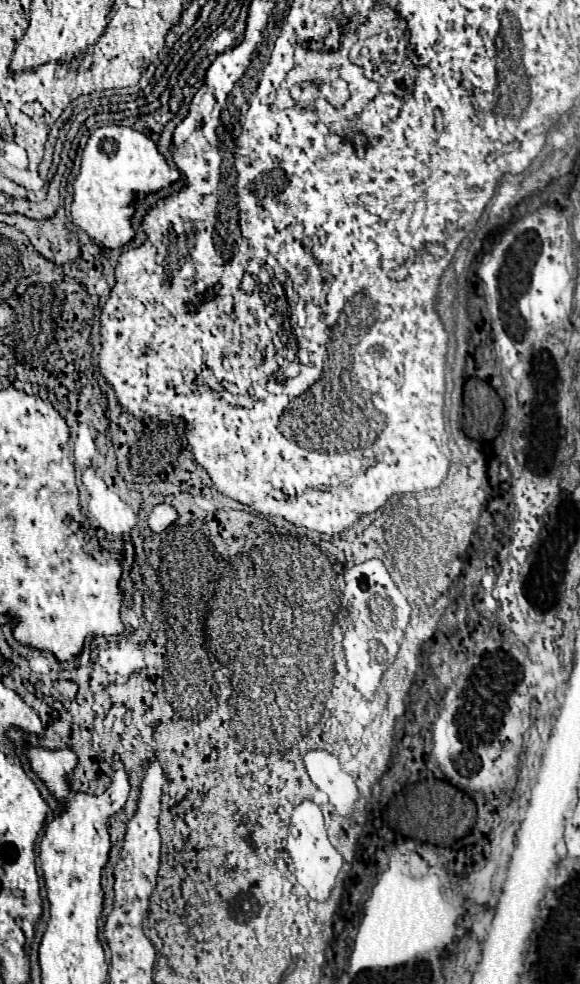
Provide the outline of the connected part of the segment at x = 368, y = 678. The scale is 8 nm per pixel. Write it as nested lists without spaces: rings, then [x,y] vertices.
[[[368,560],[352,566],[346,576],[344,612],[338,614],[338,624],[344,628],[344,652],[348,670],[354,676],[354,686],[366,700],[376,696],[382,674],[392,666],[404,632],[410,620],[410,604],[392,582],[382,560]]]

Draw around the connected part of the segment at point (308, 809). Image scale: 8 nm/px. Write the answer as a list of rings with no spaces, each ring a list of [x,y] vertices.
[[[306,800],[300,806],[296,806],[296,810],[292,814],[292,822],[290,822],[290,834],[288,834],[286,850],[292,858],[294,868],[296,868],[296,880],[308,892],[308,896],[312,900],[318,900],[318,902],[328,900],[328,896],[334,888],[334,880],[342,868],[342,856],[330,844],[326,828],[324,828],[322,812],[314,802]]]

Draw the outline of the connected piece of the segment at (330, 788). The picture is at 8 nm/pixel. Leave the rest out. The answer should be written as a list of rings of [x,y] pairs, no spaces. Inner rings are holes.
[[[310,750],[304,756],[304,762],[310,780],[322,792],[326,792],[336,812],[344,818],[350,818],[360,798],[360,792],[356,788],[354,778],[342,770],[338,758],[326,750]]]

